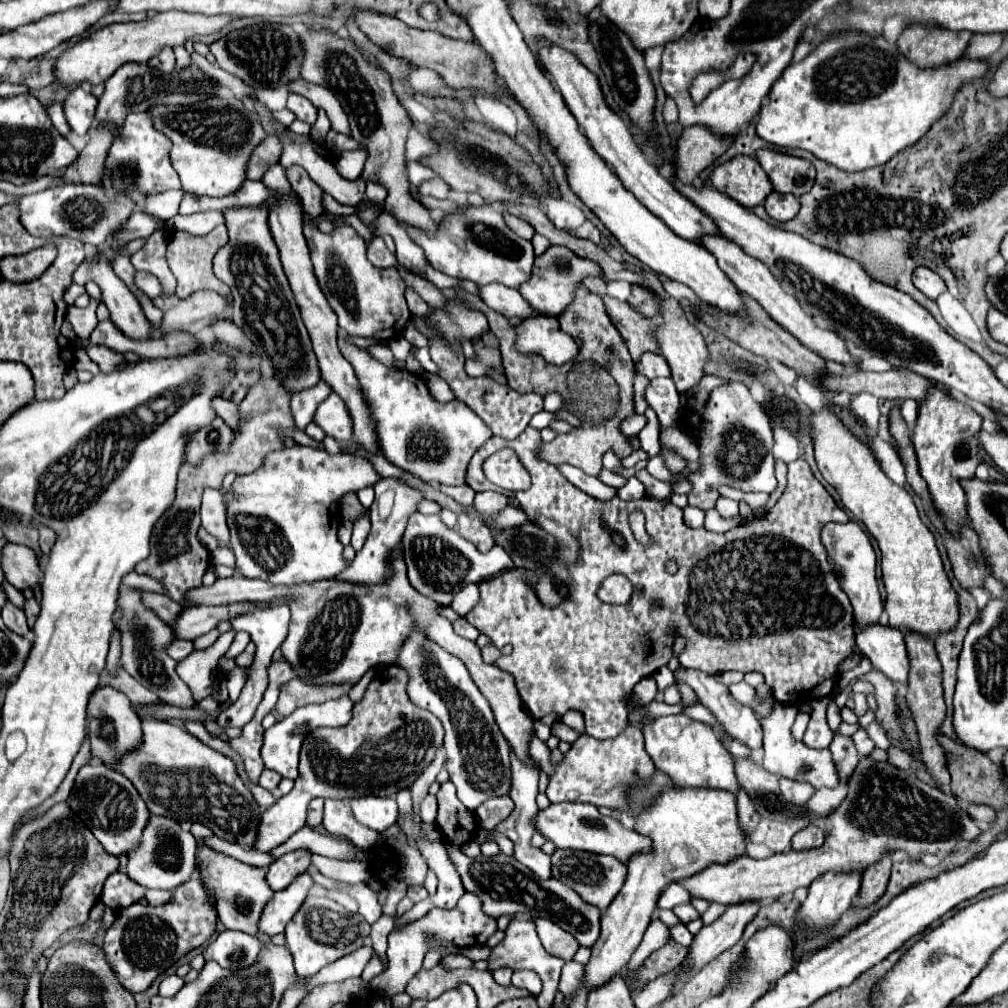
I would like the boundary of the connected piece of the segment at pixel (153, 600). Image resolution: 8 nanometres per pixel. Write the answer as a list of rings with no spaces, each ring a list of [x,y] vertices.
[[[142,592],[142,604],[164,622],[172,622],[172,618],[176,618],[176,614],[180,614],[182,610],[182,606],[172,598],[168,598],[166,594],[154,594],[154,592]]]

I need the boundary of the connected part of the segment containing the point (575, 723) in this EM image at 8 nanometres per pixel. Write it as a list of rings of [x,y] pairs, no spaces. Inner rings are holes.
[[[568,710],[564,716],[562,716],[564,724],[572,726],[574,730],[578,730],[580,734],[584,734],[584,716],[578,712],[578,710]]]

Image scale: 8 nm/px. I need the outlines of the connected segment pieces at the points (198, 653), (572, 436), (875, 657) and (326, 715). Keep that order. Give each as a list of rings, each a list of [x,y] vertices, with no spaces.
[[[234,630],[220,634],[220,638],[206,650],[194,650],[188,654],[184,660],[178,662],[176,672],[178,676],[190,686],[194,698],[200,702],[202,698],[210,696],[214,674],[218,660],[228,652],[232,640],[234,640]]]
[[[612,418],[612,422],[604,422],[604,426],[588,426],[588,422],[580,422],[580,426],[572,428],[566,434],[558,434],[552,442],[542,444],[540,458],[544,458],[550,464],[562,464],[568,462],[580,470],[584,470],[588,476],[600,476],[602,472],[602,456],[612,450],[618,458],[630,456],[636,448],[630,442],[630,436],[626,436],[620,430],[620,418]]]
[[[874,624],[856,634],[856,644],[872,660],[876,670],[896,684],[908,684],[910,662],[902,630]]]
[[[348,696],[338,698],[338,700],[330,700],[324,704],[308,704],[302,708],[296,708],[290,716],[278,720],[272,728],[268,728],[264,732],[264,746],[262,746],[262,758],[264,758],[264,766],[278,772],[284,778],[296,778],[298,774],[298,752],[300,752],[300,744],[304,740],[304,734],[308,734],[310,728],[316,726],[340,726],[340,724],[348,724],[352,716],[352,700]]]

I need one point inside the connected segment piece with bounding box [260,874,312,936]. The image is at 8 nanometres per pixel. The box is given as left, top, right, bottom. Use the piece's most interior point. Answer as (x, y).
(285, 904)

